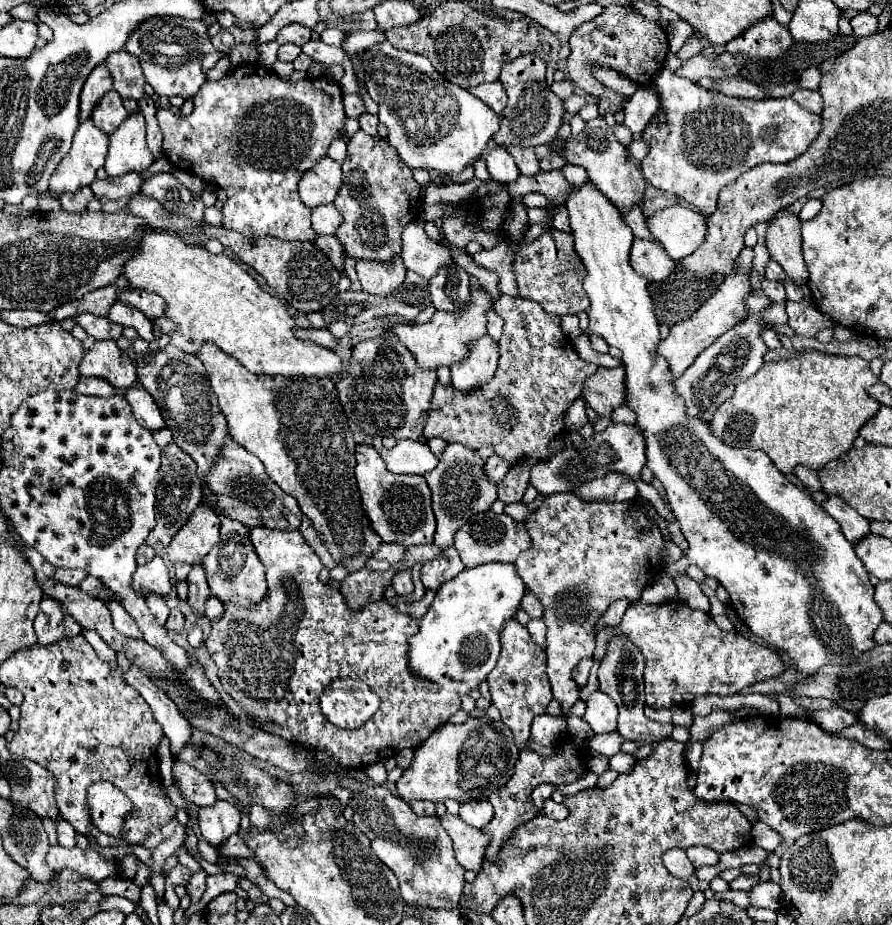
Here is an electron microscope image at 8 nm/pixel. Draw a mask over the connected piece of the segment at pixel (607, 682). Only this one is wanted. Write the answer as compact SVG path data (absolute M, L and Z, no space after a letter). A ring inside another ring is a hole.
M620 637L620 641L612 641L612 649L608 649L608 657L604 657L604 661L600 663L600 669L598 669L600 691L604 691L616 703L616 707L620 711L618 733L624 739L636 741L640 747L668 739L672 729L674 729L672 723L656 723L656 721L648 721L644 717L644 705L646 703L644 703L642 671L644 671L644 659L640 657L640 651L630 641L624 641L624 637Z

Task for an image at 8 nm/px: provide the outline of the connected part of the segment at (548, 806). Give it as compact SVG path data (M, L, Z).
M548 799L548 801L544 801L544 815L550 819L556 819L556 821L562 821L564 817L568 817L568 809L564 805L558 805L552 799Z

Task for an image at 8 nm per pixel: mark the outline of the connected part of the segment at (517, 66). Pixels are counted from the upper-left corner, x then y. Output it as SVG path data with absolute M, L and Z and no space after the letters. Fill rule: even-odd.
M534 53L518 57L516 61L512 61L512 65L504 65L500 73L500 81L508 93L508 105L500 113L500 131L496 133L496 137L492 137L496 145L536 147L554 141L554 135L562 125L564 105L552 91L548 91L544 75L546 75L546 65Z

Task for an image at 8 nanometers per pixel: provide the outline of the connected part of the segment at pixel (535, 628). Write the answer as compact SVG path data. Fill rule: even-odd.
M530 619L530 621L526 623L526 627L528 627L532 639L536 641L536 645L540 645L540 647L544 649L544 635L546 635L546 625L544 625L544 621L542 621L542 619Z

